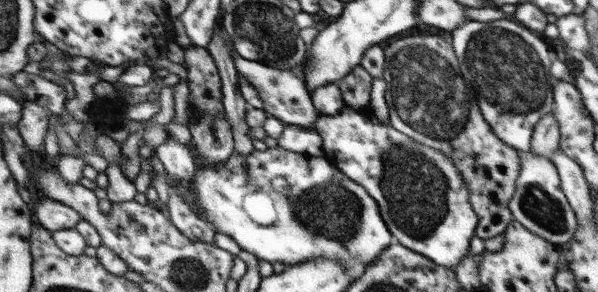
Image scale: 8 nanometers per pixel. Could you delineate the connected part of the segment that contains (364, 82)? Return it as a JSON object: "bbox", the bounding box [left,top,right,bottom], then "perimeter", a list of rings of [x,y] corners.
{"bbox":[336,66,373,111],"perimeter":[[[359,66],[353,68],[343,79],[336,82],[343,96],[343,102],[354,111],[370,107],[372,83],[373,78],[371,75]]]}

